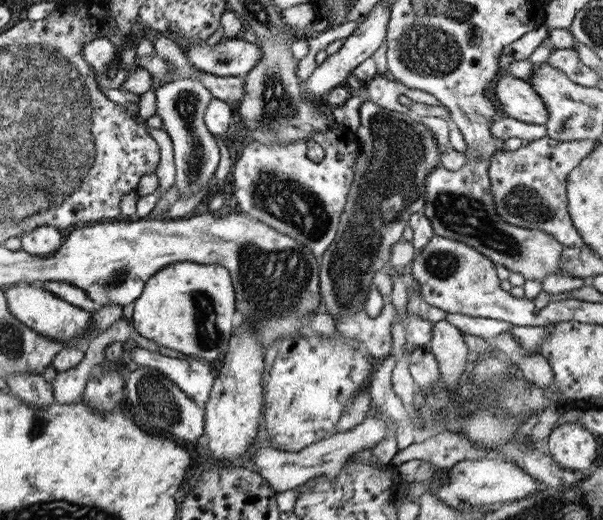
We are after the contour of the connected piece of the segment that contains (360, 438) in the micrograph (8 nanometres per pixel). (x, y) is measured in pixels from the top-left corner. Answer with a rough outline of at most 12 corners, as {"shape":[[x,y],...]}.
{"shape":[[365,417],[298,451],[257,449],[255,472],[274,493],[319,475],[334,480],[350,454],[383,441]]}

